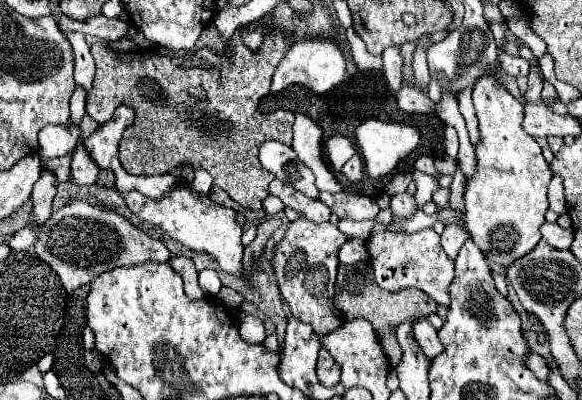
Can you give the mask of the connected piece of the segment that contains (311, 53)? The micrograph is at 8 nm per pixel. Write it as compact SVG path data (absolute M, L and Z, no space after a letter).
M307 38L303 42L293 44L287 50L285 58L279 62L279 66L275 70L271 92L275 94L287 86L299 84L299 86L309 88L311 92L323 94L323 92L329 92L333 86L341 84L343 78L345 78L345 58L343 58L343 52L339 50L339 46L327 38Z

